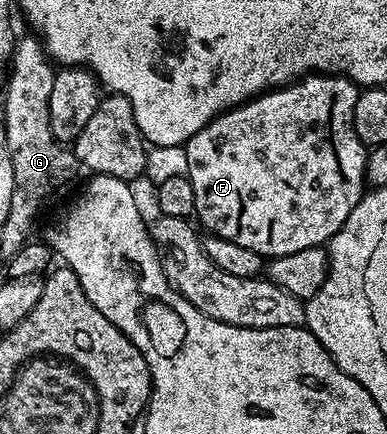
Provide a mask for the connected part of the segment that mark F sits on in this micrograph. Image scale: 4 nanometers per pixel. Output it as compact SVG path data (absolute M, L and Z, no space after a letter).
M313 73L305 78L299 78L288 86L267 90L257 98L243 102L241 106L231 106L230 109L216 115L204 128L200 128L196 136L186 141L185 147L188 156L188 177L195 193L194 214L202 221L201 229L224 240L232 240L232 244L240 244L240 248L252 248L252 252L263 255L267 259L288 256L292 252L300 252L304 248L313 246L325 247L331 236L340 232L344 220L348 220L348 216L364 197L362 186L364 187L366 182L368 147L360 140L360 136L356 136L354 127L354 113L359 93L359 87L345 76Z

